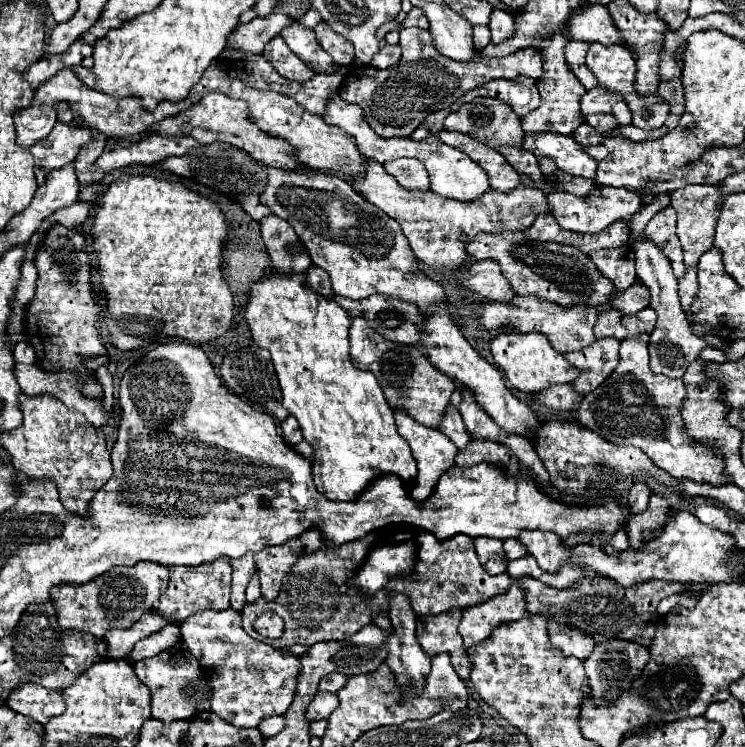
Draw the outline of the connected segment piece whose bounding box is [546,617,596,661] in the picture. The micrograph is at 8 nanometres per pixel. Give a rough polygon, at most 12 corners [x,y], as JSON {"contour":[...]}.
{"contour":[[548,619],[550,643],[584,661],[596,643],[578,629]]}

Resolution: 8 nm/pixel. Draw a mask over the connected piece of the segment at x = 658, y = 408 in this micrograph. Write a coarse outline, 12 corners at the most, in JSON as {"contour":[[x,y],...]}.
{"contour":[[648,333],[582,397],[576,423],[640,447],[676,479],[724,485],[684,431],[682,379],[652,373]]}

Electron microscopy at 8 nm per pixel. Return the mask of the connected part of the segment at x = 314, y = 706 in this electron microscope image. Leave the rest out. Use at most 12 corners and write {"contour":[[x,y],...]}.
{"contour":[[318,691],[308,705],[306,721],[328,719],[336,693]]}

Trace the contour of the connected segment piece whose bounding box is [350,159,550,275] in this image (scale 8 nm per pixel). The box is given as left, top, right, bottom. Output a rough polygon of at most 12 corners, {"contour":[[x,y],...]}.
{"contour":[[366,161],[350,185],[396,219],[426,271],[468,269],[480,231],[548,213],[528,185],[454,201],[408,191]]}

